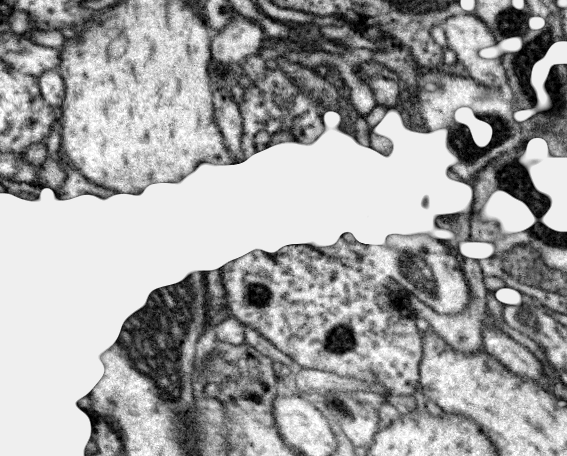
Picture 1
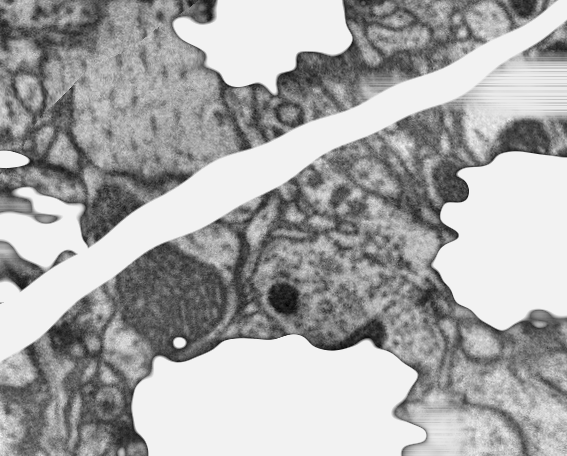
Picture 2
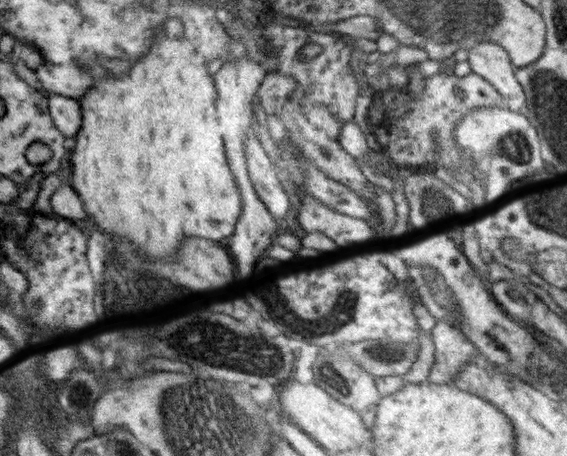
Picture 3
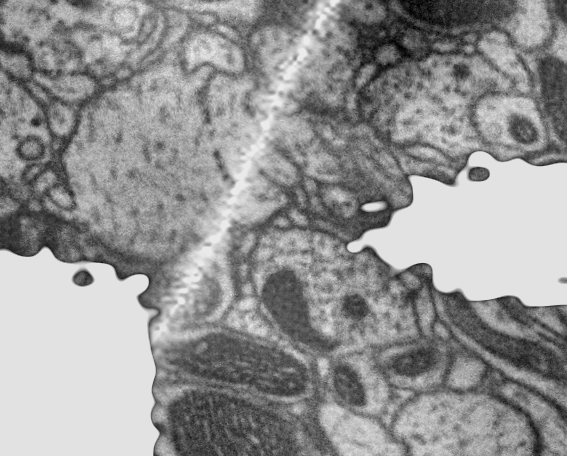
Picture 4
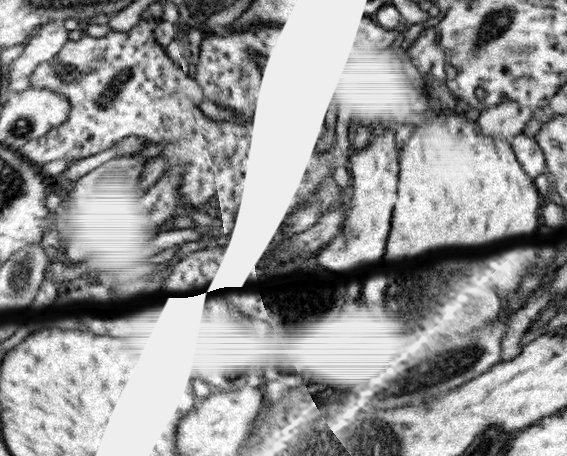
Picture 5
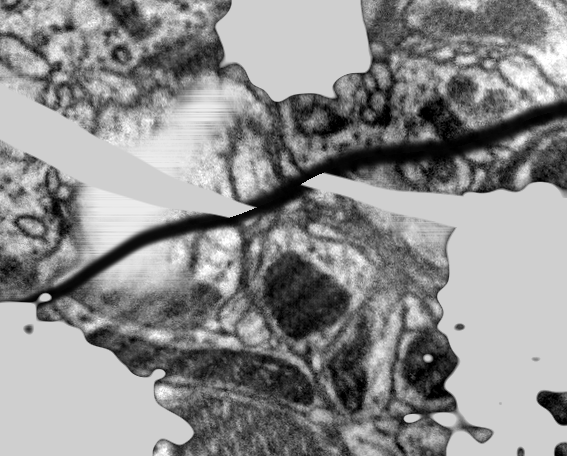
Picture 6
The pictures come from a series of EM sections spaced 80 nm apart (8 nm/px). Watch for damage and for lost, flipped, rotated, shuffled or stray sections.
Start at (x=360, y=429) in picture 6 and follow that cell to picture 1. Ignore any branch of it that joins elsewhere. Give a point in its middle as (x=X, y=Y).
(x=304, y=427)

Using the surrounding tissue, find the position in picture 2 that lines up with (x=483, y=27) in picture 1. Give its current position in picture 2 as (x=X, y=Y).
(x=493, y=6)

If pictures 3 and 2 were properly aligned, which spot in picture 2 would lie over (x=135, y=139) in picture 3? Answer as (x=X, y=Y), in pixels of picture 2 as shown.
(x=133, y=94)

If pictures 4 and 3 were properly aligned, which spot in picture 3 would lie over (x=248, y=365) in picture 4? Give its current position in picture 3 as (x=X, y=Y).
(x=234, y=348)

